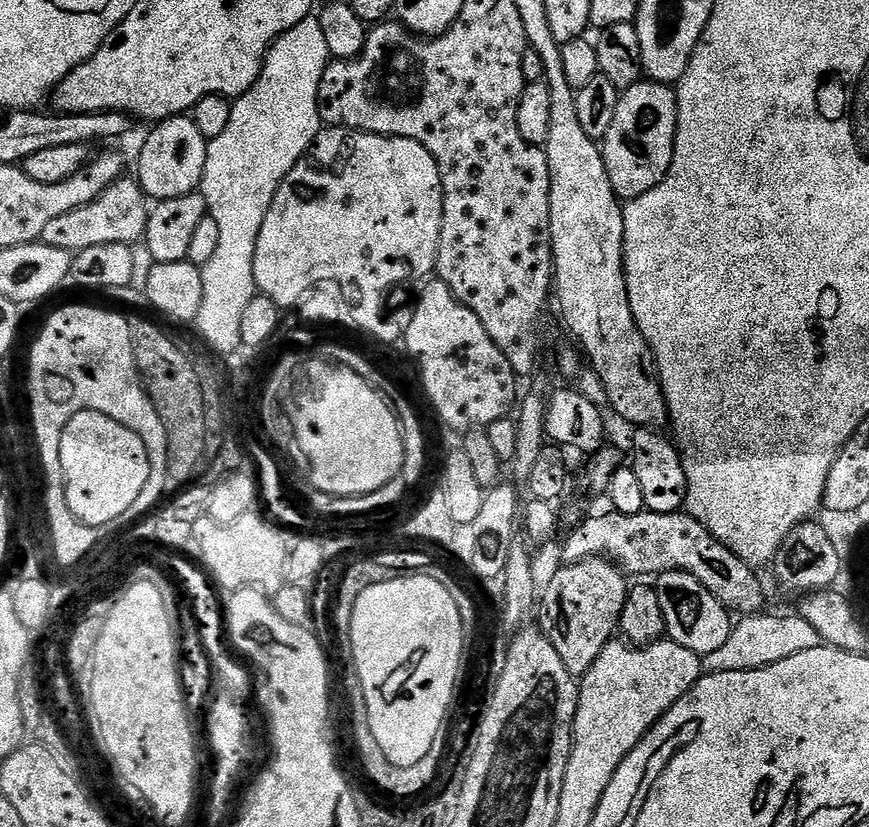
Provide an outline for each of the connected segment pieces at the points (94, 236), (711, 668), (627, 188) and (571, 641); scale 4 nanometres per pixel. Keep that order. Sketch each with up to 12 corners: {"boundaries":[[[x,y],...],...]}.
{"boundaries":[[[135,179],[54,218],[40,240],[73,254],[143,241],[150,204]],[[798,614],[741,617],[709,672],[745,672],[821,647]],[[621,91],[602,141],[621,201],[654,190],[674,158],[676,94]],[[603,558],[549,578],[538,624],[572,676],[613,643],[629,577]]]}

